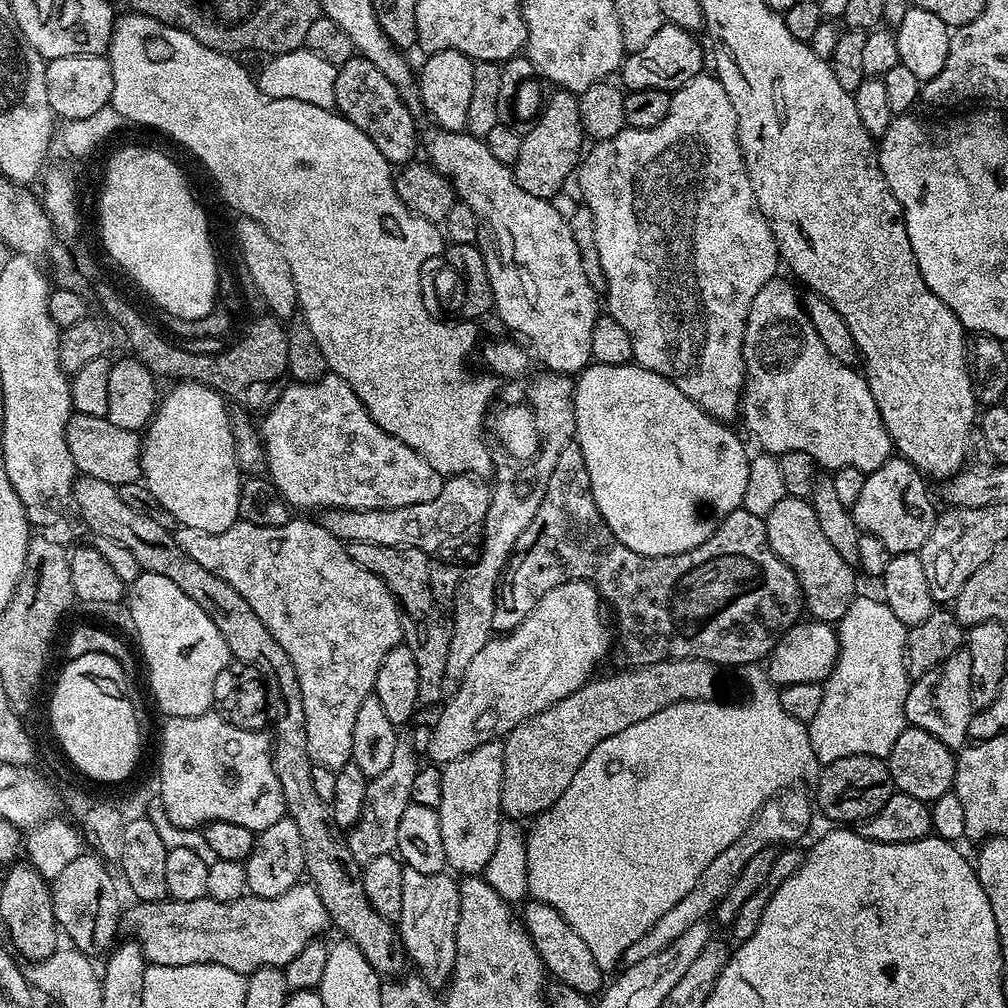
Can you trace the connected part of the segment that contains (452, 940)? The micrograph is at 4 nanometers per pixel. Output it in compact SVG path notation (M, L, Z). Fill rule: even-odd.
M405 867L402 874L402 914L398 921L400 941L404 943L407 959L416 963L415 971L433 990L443 989L452 979L456 957L460 886L451 878L444 872L418 874L418 870L410 867Z

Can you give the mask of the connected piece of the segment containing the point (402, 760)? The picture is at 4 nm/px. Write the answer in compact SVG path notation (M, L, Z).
M409 735L397 737L393 751L393 760L382 770L381 774L369 779L366 799L363 802L362 815L346 839L355 863L365 864L374 858L391 855L397 844L399 819L411 803L410 789L414 786L414 777L420 767L420 756L413 750L413 742Z

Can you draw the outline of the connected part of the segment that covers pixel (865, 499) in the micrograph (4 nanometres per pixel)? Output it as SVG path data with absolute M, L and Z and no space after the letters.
M899 454L893 455L878 470L867 473L858 502L850 506L860 532L878 538L893 554L919 553L926 538L930 538L930 530L938 515L938 508L932 505L924 483L926 480L921 472Z

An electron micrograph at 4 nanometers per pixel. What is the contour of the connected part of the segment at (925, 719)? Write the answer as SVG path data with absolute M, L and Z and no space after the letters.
M961 650L950 654L950 658L946 658L938 666L934 666L934 670L917 676L911 681L911 688L909 693L906 694L905 704L907 723L911 727L921 728L930 734L934 734L934 738L938 738L938 742L942 742L946 747L958 750L968 738L968 727L974 715L972 699L970 698L971 681L972 671L970 670L970 654L968 651Z

